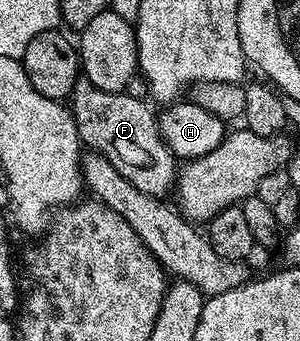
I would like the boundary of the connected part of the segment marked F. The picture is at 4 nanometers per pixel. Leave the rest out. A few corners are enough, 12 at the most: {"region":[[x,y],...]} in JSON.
{"region":[[82,76],[79,143],[140,192],[175,185],[158,118],[130,92]]}

